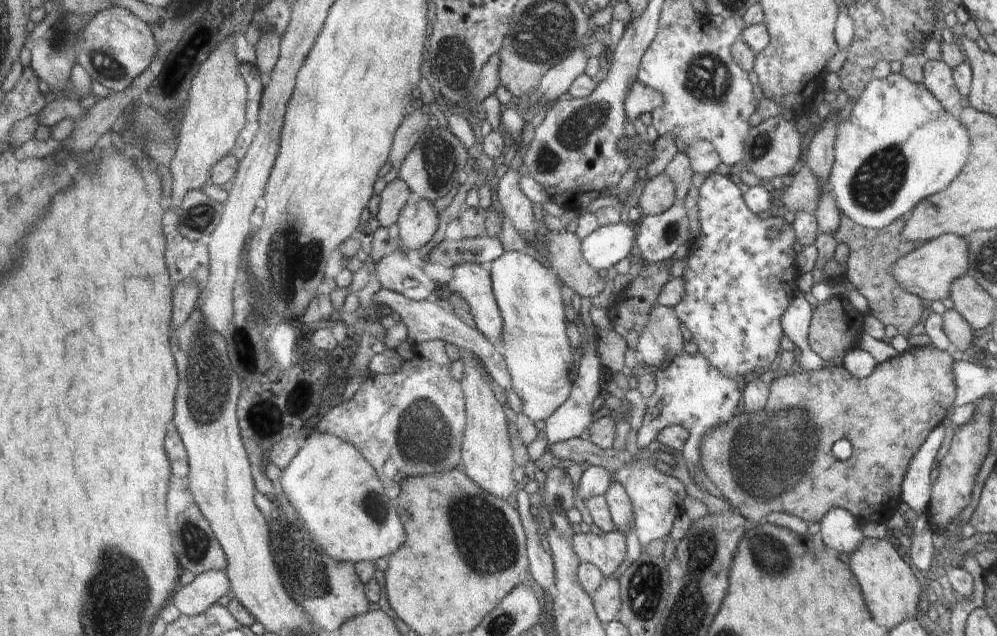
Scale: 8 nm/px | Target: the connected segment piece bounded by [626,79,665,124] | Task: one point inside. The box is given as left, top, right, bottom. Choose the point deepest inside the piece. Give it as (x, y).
(640, 98)

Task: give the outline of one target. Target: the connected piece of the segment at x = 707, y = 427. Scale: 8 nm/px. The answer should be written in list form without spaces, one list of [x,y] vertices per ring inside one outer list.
[[[682,350],[679,355],[670,359],[659,369],[652,369],[656,378],[654,393],[645,399],[646,411],[642,418],[642,426],[637,432],[637,447],[641,450],[650,440],[666,426],[678,424],[688,430],[682,456],[690,477],[701,476],[699,466],[702,465],[702,455],[699,446],[707,432],[734,418],[734,410],[740,402],[740,388],[736,380],[725,375],[716,365],[713,365],[703,354],[690,355]]]

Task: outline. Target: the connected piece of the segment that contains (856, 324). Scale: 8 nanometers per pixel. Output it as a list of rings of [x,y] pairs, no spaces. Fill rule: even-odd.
[[[838,294],[827,301],[818,303],[809,313],[807,342],[812,350],[825,361],[840,359],[852,348],[856,347],[862,334],[864,315],[852,307],[846,295]]]

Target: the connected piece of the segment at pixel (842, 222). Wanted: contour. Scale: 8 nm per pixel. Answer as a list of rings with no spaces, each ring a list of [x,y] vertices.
[[[839,210],[839,227],[834,236],[838,244],[844,242],[850,248],[850,254],[845,272],[846,280],[849,280],[858,289],[857,291],[866,298],[870,312],[878,318],[884,326],[892,324],[902,336],[910,336],[910,328],[920,320],[922,316],[922,302],[918,295],[913,295],[904,290],[893,277],[895,262],[906,256],[920,243],[913,243],[903,239],[902,232],[905,218],[894,221],[883,229],[868,229],[855,223],[847,214]]]

